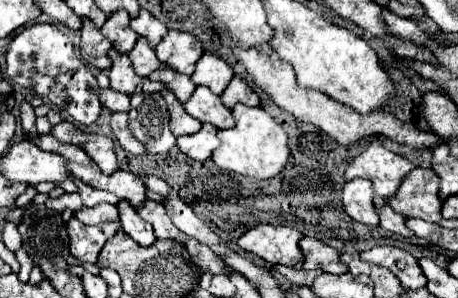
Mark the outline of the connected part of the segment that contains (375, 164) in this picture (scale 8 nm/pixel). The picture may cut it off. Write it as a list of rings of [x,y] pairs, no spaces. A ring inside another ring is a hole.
[[[371,144],[363,154],[359,154],[347,168],[345,180],[353,178],[369,178],[373,182],[373,190],[377,196],[389,198],[399,190],[403,178],[411,172],[413,162],[407,158],[389,152],[379,144]]]

